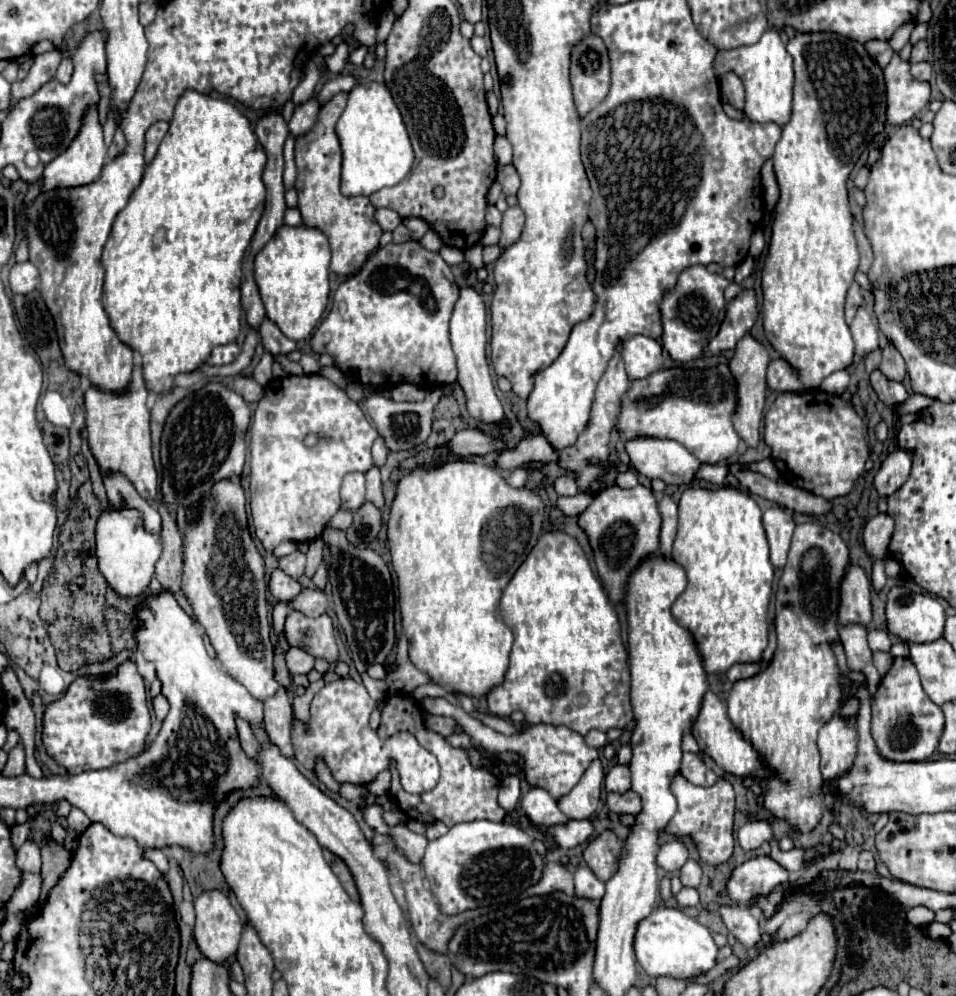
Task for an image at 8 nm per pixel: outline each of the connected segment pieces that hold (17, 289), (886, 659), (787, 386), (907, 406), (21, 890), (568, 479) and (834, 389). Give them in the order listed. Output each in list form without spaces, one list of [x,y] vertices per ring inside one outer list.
[[[31,262],[15,264],[9,274],[9,286],[13,294],[29,294],[39,286],[39,272]]]
[[[875,652],[875,654],[873,654],[873,662],[875,662],[875,666],[877,666],[879,674],[881,674],[881,676],[885,676],[885,674],[889,672],[889,668],[891,668],[893,658],[891,658],[887,652]]]
[[[777,358],[769,364],[767,386],[777,392],[801,392],[803,390],[797,370],[785,358]]]
[[[912,394],[909,398],[903,403],[897,406],[896,412],[900,415],[915,413],[927,406],[931,405],[934,402],[934,399],[923,396],[921,394]]]
[[[25,872],[19,888],[17,888],[15,894],[11,896],[11,900],[7,902],[7,910],[9,910],[9,912],[21,912],[21,910],[25,910],[27,906],[35,904],[35,900],[39,900],[39,896],[41,896],[41,884],[43,884],[41,874]]]
[[[559,476],[555,482],[553,482],[553,488],[559,496],[575,496],[579,490],[577,490],[577,482],[573,476]]]
[[[844,369],[830,374],[822,381],[820,390],[829,394],[835,394],[836,396],[842,395],[842,393],[847,389],[848,386],[848,371],[848,369]]]

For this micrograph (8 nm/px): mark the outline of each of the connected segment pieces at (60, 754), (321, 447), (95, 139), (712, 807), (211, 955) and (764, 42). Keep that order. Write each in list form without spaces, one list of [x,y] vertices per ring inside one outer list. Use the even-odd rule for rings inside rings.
[[[125,662],[113,676],[91,680],[91,678],[77,678],[57,702],[49,704],[43,716],[43,744],[47,754],[61,766],[65,766],[71,774],[79,774],[87,768],[111,768],[113,764],[125,762],[131,756],[137,756],[145,748],[145,736],[151,728],[149,708],[145,700],[145,686],[143,678],[137,672],[133,662]]]
[[[321,374],[305,378],[285,376],[265,386],[265,396],[259,400],[253,426],[251,426],[251,516],[255,534],[267,552],[283,542],[311,542],[323,534],[331,518],[341,506],[339,488],[347,472],[367,472],[373,466],[371,446],[377,438],[377,430],[367,422],[359,404],[349,400],[347,394]],[[309,432],[325,434],[331,440],[319,442],[313,448],[303,446],[303,436]]]
[[[91,106],[83,118],[83,126],[81,132],[77,134],[77,138],[73,140],[73,144],[59,154],[53,162],[49,162],[45,166],[43,172],[43,186],[41,192],[53,190],[53,188],[77,188],[77,186],[85,186],[85,184],[93,184],[99,180],[103,164],[105,164],[105,156],[107,156],[107,148],[103,144],[103,128],[97,120],[97,106]]]
[[[675,776],[671,790],[677,798],[677,812],[669,820],[667,832],[675,836],[691,836],[699,848],[701,860],[707,864],[721,864],[733,854],[733,812],[735,812],[735,792],[729,780],[721,778],[711,788],[695,786],[683,776]]]
[[[209,890],[203,892],[197,900],[195,900],[195,912],[197,912],[197,920],[195,920],[195,942],[201,950],[201,954],[213,962],[225,962],[231,956],[235,956],[237,948],[239,948],[239,940],[241,940],[241,930],[243,924],[235,912],[235,908],[231,906],[229,898],[219,892],[219,890]]]
[[[765,30],[759,42],[741,46],[735,50],[721,50],[715,58],[715,68],[723,68],[723,74],[735,72],[745,84],[745,116],[751,122],[765,124],[775,122],[785,126],[791,118],[791,92],[793,92],[793,58],[787,54],[785,44],[777,30]]]

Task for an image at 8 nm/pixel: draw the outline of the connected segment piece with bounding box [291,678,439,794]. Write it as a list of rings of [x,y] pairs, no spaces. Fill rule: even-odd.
[[[339,678],[325,684],[311,702],[311,724],[309,730],[303,730],[303,724],[293,720],[293,746],[295,758],[309,770],[313,770],[313,760],[323,756],[331,768],[337,782],[351,782],[367,786],[383,770],[389,770],[391,760],[399,762],[399,756],[405,756],[405,792],[423,794],[431,790],[439,780],[437,758],[427,752],[413,734],[397,732],[389,738],[379,738],[369,726],[369,714],[375,708],[375,702],[367,694],[365,686],[351,680]]]

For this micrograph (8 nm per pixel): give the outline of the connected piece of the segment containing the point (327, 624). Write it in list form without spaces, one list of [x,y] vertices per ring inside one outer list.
[[[289,610],[285,620],[285,640],[291,648],[301,648],[315,658],[337,662],[339,648],[331,618],[327,614],[309,618],[303,612]]]

